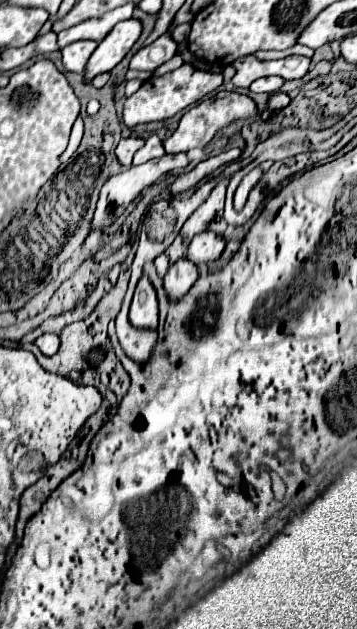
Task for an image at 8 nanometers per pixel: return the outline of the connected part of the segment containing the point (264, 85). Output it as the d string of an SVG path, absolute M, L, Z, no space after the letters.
M268 76L268 78L254 80L254 82L250 84L250 90L252 90L252 92L266 92L266 94L272 94L272 92L276 92L282 84L284 84L284 80L282 80L280 76Z

